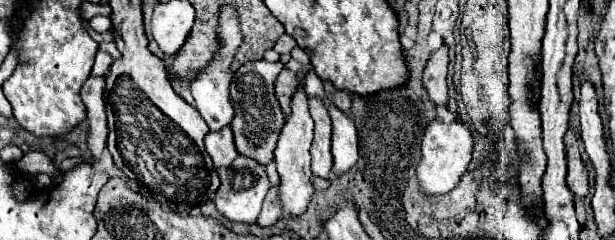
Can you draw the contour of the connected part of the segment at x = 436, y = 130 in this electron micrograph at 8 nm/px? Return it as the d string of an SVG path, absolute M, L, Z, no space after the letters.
M433 120L427 126L421 142L421 160L417 166L417 180L419 180L421 192L429 196L451 192L459 184L463 172L467 170L467 164L471 162L471 150L473 150L473 138L465 124L457 120L451 124Z

